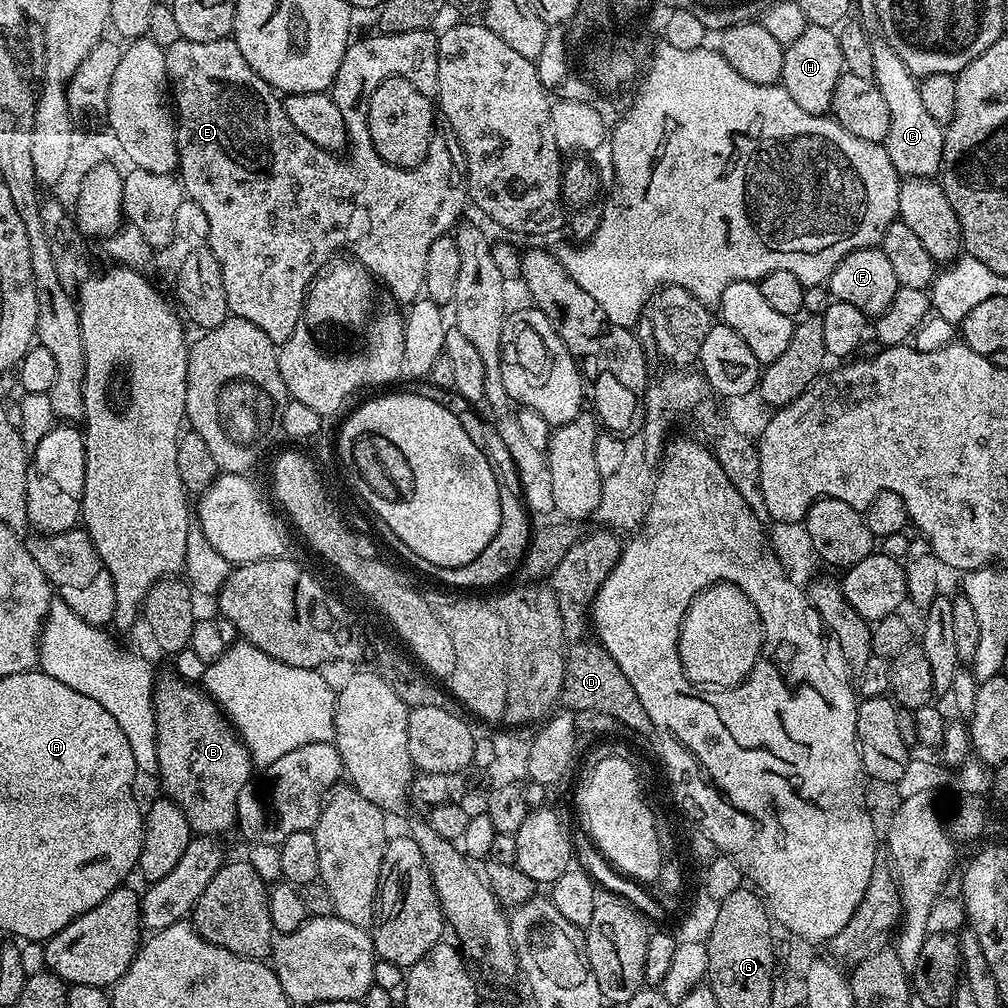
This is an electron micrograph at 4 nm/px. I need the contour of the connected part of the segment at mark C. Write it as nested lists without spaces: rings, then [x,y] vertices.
[[[873,39],[872,45],[874,87],[880,91],[882,98],[886,98],[886,106],[890,106],[890,130],[883,142],[885,150],[890,154],[890,162],[894,162],[894,170],[900,173],[901,177],[935,177],[944,162],[944,128],[934,122],[933,116],[926,111],[926,105],[922,103],[920,80],[908,69],[906,62],[902,62],[902,58],[894,54],[894,50],[884,39]]]

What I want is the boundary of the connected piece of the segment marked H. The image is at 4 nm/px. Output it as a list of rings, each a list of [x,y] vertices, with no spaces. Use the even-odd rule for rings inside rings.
[[[809,24],[806,30],[802,30],[799,38],[794,38],[794,42],[790,42],[785,47],[779,83],[786,90],[786,94],[790,94],[790,98],[794,98],[794,102],[798,102],[798,106],[802,106],[802,110],[806,110],[808,114],[823,116],[831,113],[834,86],[838,86],[838,78],[844,75],[845,71],[842,46],[838,46],[837,33],[830,28]]]

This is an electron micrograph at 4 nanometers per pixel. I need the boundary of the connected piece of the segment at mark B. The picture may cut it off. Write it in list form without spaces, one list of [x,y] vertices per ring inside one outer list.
[[[175,674],[161,675],[157,679],[152,689],[152,709],[156,719],[156,772],[164,787],[163,795],[182,810],[195,835],[220,838],[216,836],[233,831],[236,828],[238,794],[242,794],[242,786],[254,776],[252,756],[240,739],[240,733],[200,684],[188,684]]]

